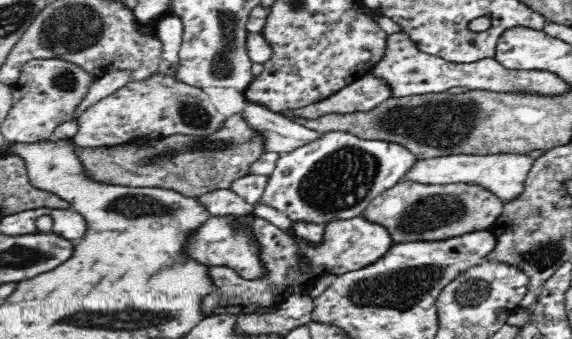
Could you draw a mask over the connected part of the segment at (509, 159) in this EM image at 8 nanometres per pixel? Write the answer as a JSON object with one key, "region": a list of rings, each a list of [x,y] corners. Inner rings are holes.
{"region":[[[514,154],[445,155],[430,159],[417,159],[414,167],[400,181],[418,182],[431,186],[453,183],[478,184],[496,194],[502,202],[514,200],[524,191],[525,181],[532,169],[534,158]]]}

